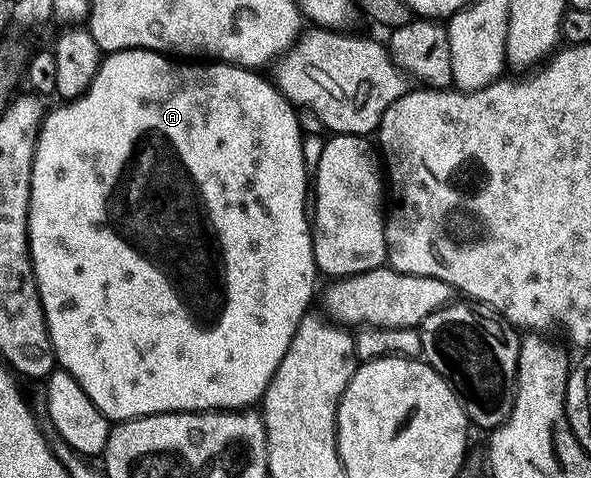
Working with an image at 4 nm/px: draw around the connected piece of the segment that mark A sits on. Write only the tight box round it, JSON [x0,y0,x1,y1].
[28,48,318,422]

